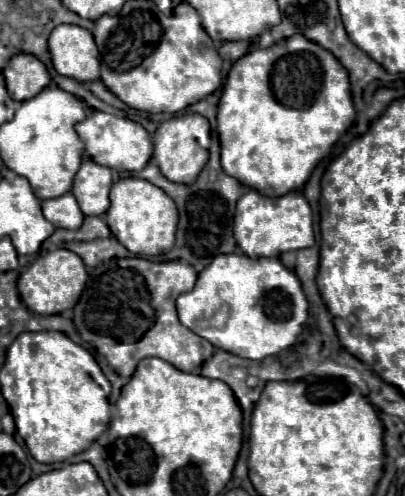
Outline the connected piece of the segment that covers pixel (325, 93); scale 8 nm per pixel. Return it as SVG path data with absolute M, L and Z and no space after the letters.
M300 33L278 41L272 47L254 49L232 65L218 103L222 169L242 185L252 187L266 197L300 191L316 163L330 153L338 137L354 123L354 117L356 111L352 105L348 71L328 49L308 41Z

